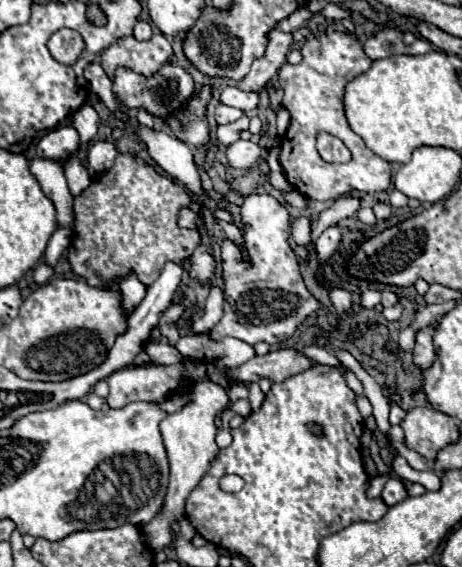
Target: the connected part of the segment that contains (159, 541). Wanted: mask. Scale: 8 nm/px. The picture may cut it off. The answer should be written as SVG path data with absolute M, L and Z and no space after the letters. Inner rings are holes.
M210 380L194 384L190 388L188 396L190 396L190 400L178 412L168 414L160 422L160 432L162 432L164 446L166 446L168 460L170 460L170 486L168 486L168 494L166 494L162 512L154 520L150 520L150 524L146 524L142 528L142 540L152 550L160 550L172 542L172 522L184 518L184 502L186 502L188 494L198 486L198 482L210 468L210 462L218 454L218 446L214 442L214 436L218 432L214 418L216 418L216 414L226 410L226 406L230 402L228 392L220 384L210 382Z

